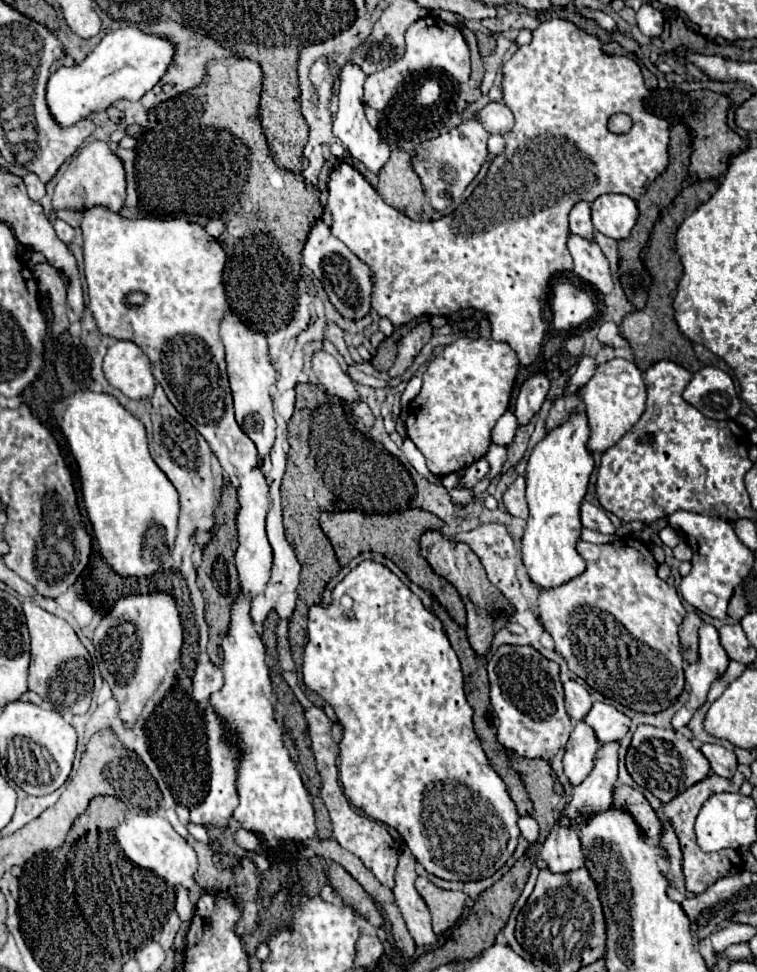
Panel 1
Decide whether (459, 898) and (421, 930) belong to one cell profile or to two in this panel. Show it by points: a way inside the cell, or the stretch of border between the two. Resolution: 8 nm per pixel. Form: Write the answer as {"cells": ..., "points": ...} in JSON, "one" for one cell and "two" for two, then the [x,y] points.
{"cells":"two","points":[[417,875],[415,887],[430,909],[432,926],[437,935]]}

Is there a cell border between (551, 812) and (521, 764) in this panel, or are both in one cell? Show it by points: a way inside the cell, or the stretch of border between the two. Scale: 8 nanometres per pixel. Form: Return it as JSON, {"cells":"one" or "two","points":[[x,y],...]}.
{"cells":"one","points":[[537,789]]}

